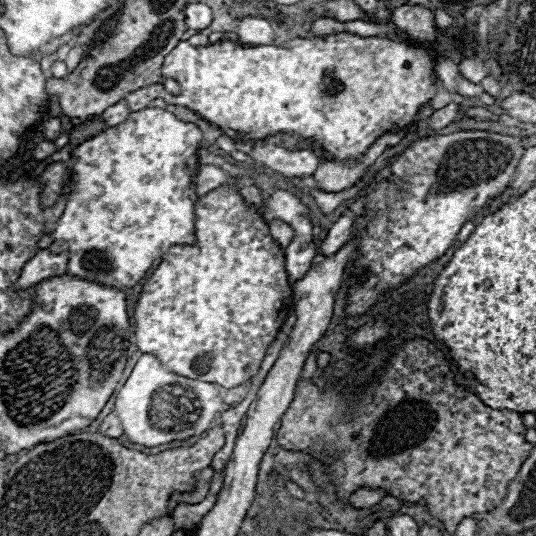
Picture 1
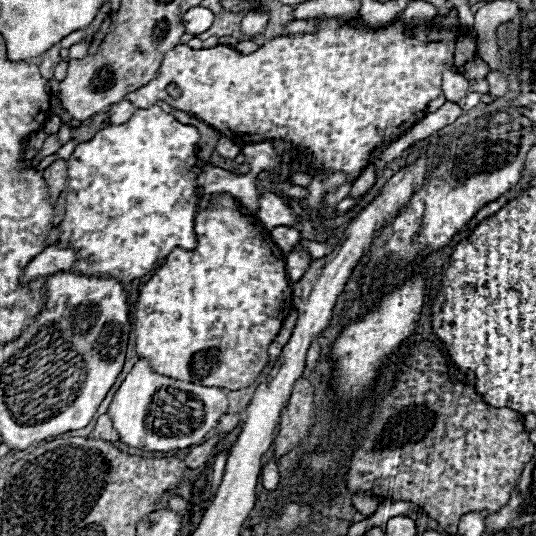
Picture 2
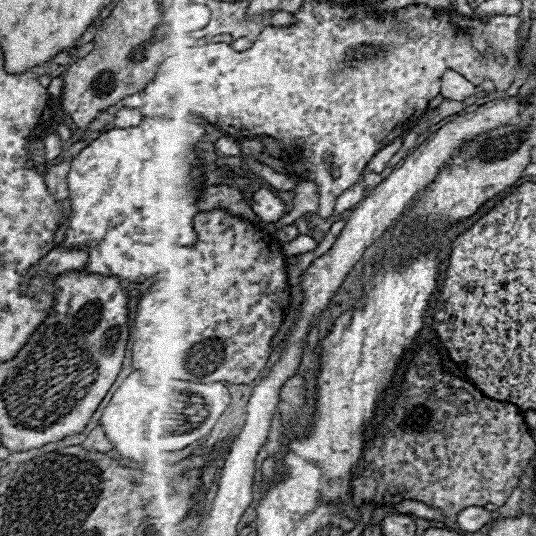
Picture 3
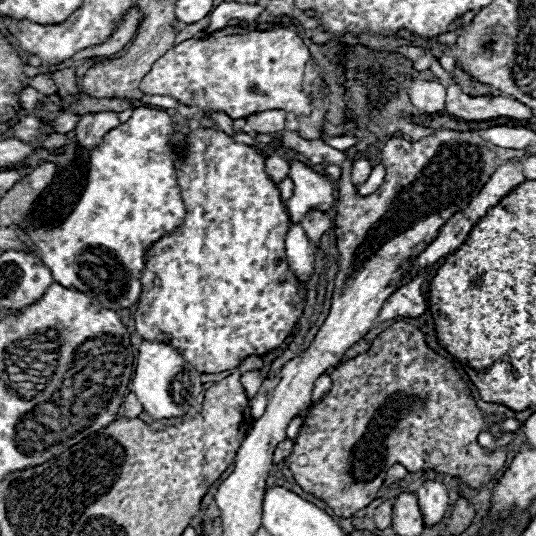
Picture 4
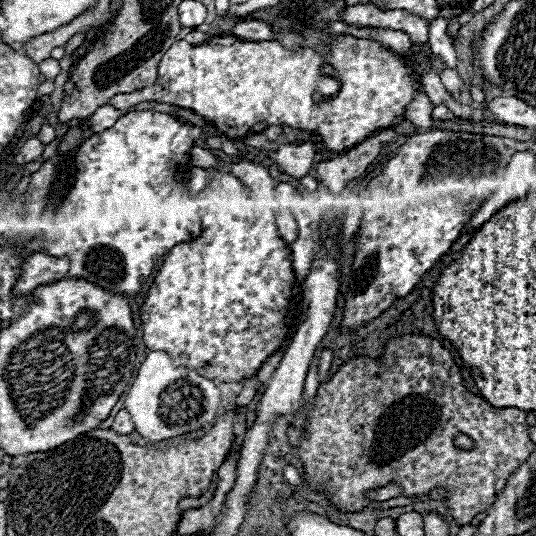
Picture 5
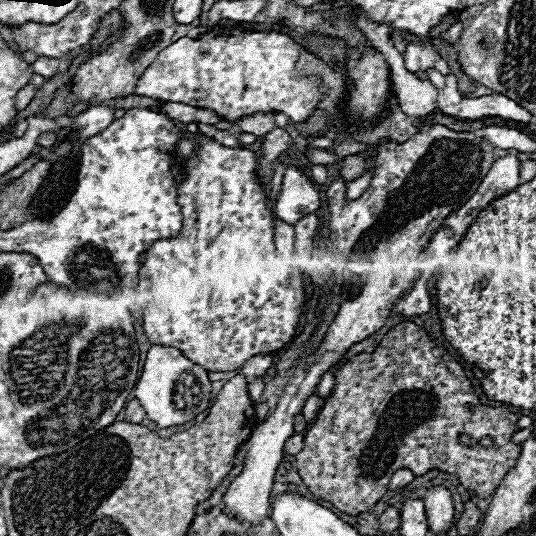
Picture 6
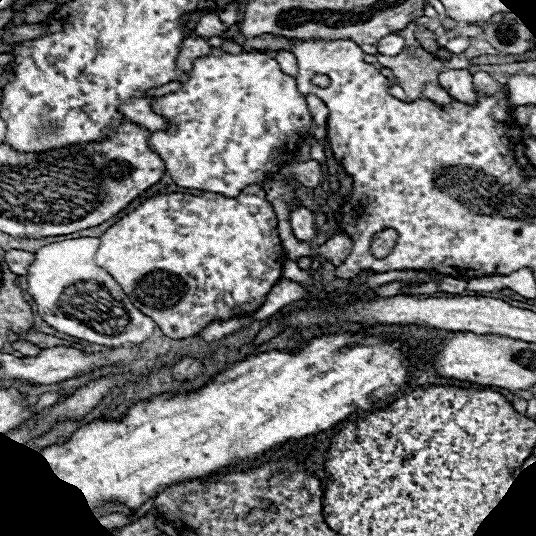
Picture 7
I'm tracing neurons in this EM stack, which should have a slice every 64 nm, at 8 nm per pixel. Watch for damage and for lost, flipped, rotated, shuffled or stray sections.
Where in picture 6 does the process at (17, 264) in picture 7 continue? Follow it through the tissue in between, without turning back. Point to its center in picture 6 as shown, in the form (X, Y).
(134, 415)

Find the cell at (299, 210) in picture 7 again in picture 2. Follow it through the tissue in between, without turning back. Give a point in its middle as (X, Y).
(272, 212)

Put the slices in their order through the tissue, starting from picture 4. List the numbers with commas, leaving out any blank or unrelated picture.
4, 6, 5, 1, 2, 3, 7

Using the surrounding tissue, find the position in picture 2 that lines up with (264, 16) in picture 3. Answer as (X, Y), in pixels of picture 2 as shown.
(264, 21)

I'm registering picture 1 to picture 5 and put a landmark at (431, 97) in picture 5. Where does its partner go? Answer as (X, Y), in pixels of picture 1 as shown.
(437, 96)

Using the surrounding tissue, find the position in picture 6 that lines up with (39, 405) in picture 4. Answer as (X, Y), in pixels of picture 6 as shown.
(46, 405)

